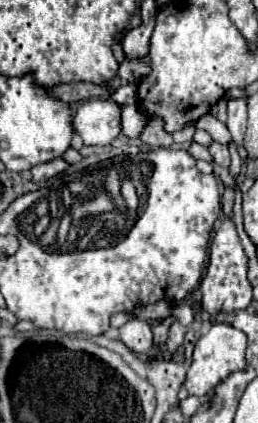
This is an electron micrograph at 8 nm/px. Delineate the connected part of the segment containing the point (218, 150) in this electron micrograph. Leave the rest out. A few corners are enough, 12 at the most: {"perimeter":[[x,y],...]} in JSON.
{"perimeter":[[213,143],[209,153],[217,165],[229,167],[227,145]]}

